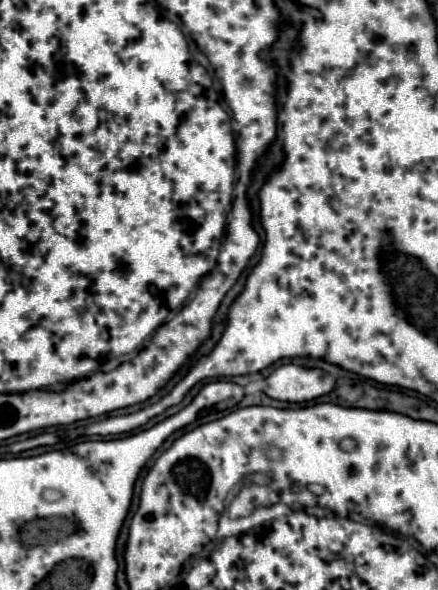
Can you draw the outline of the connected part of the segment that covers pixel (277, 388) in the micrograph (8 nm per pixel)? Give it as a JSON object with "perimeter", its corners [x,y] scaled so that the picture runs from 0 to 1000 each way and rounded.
{"perimeter":[[[642,619],[605,642],[605,669],[637,680],[696,683],[751,666],[765,642],[733,625],[696,625],[683,619]]]}

